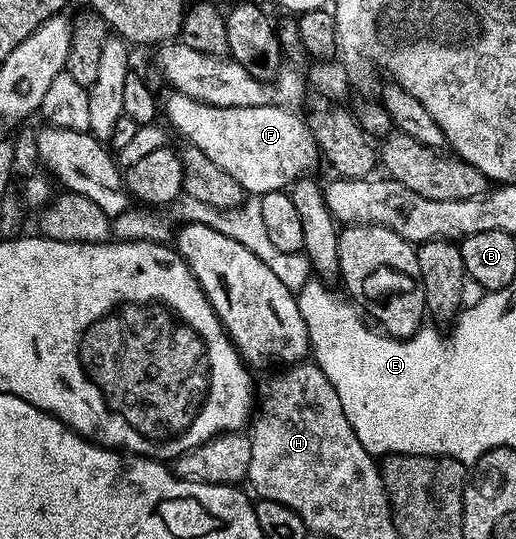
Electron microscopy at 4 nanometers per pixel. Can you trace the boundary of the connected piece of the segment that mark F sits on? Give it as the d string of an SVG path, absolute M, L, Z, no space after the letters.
M170 93L166 103L164 99L164 115L170 118L169 126L179 131L186 143L198 147L209 160L224 169L242 187L243 192L251 196L261 197L273 191L286 191L291 183L305 176L320 163L320 152L314 135L310 131L309 122L297 115L297 110L277 105L269 107L217 107L196 101L187 95Z

